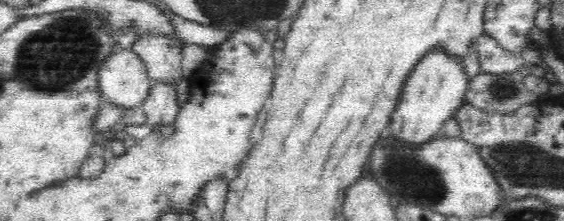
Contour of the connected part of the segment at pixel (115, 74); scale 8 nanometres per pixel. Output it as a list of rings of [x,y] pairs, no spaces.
[[[120,50],[115,53],[99,69],[98,79],[103,102],[127,110],[142,106],[144,101],[149,98],[152,85],[155,83],[147,74],[145,63],[132,50]]]

